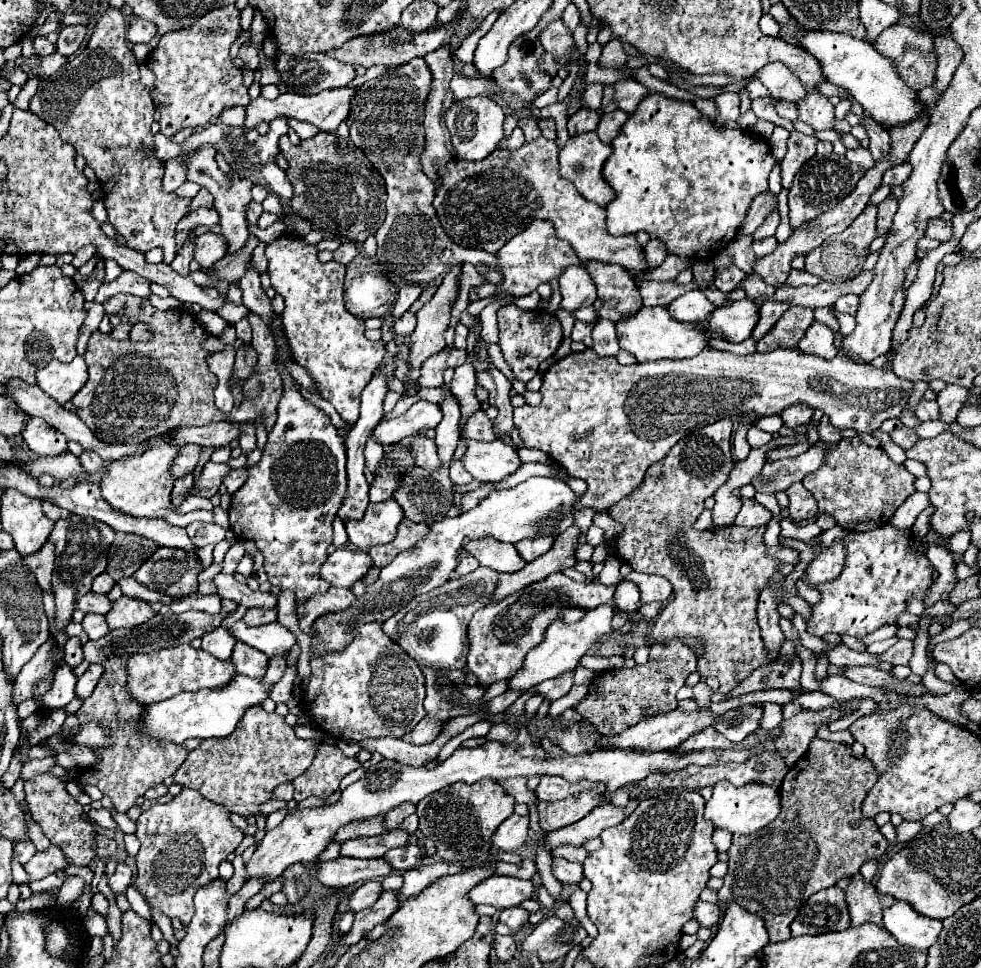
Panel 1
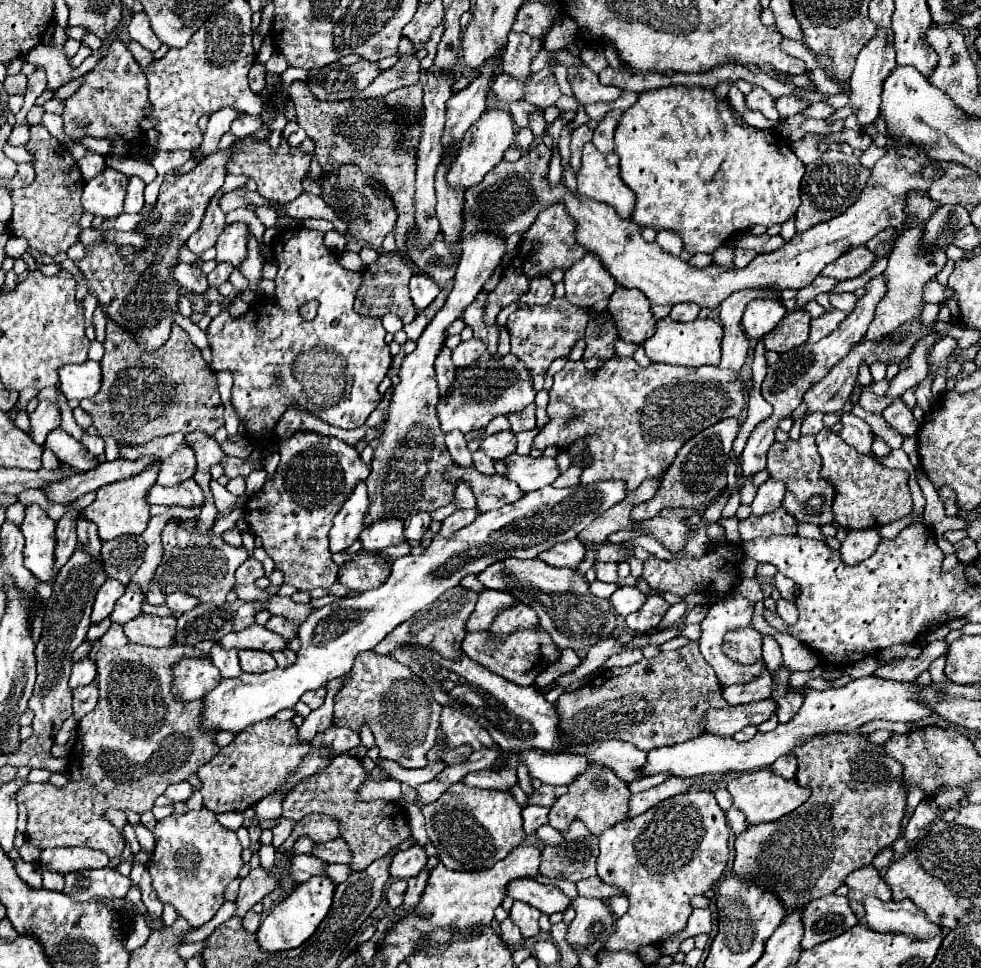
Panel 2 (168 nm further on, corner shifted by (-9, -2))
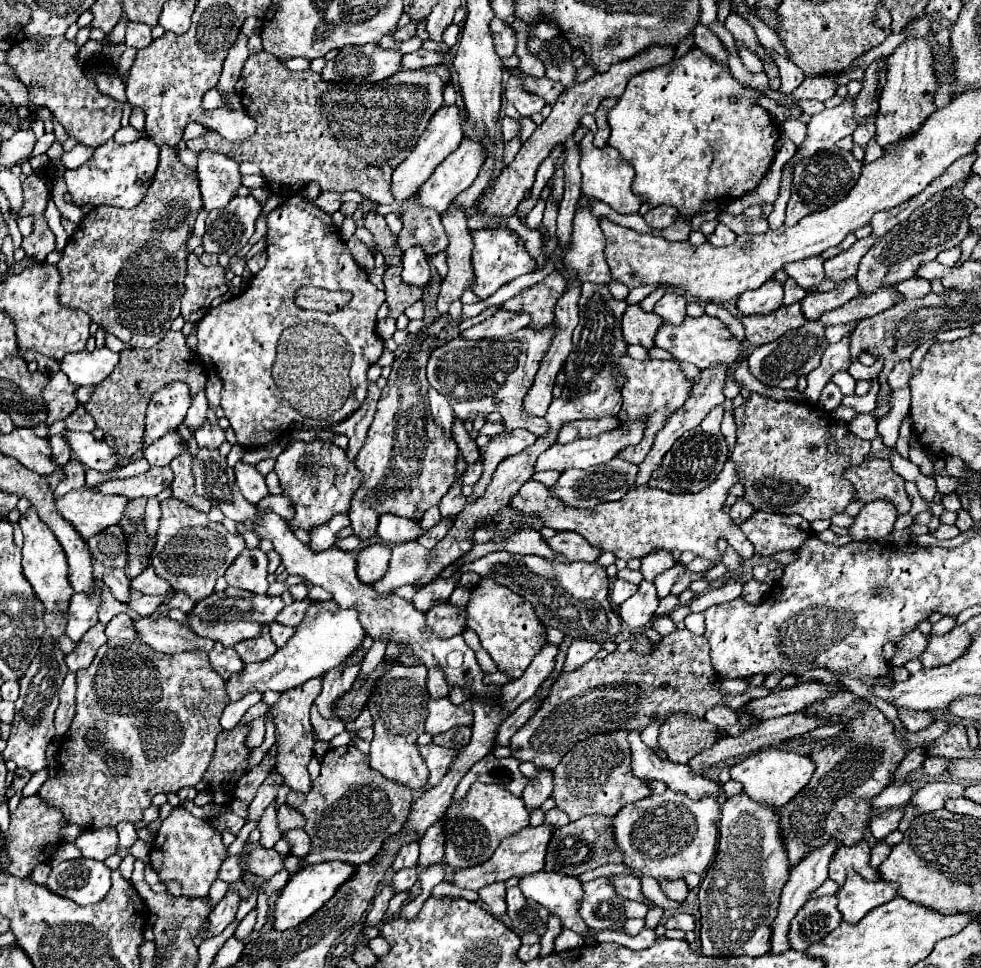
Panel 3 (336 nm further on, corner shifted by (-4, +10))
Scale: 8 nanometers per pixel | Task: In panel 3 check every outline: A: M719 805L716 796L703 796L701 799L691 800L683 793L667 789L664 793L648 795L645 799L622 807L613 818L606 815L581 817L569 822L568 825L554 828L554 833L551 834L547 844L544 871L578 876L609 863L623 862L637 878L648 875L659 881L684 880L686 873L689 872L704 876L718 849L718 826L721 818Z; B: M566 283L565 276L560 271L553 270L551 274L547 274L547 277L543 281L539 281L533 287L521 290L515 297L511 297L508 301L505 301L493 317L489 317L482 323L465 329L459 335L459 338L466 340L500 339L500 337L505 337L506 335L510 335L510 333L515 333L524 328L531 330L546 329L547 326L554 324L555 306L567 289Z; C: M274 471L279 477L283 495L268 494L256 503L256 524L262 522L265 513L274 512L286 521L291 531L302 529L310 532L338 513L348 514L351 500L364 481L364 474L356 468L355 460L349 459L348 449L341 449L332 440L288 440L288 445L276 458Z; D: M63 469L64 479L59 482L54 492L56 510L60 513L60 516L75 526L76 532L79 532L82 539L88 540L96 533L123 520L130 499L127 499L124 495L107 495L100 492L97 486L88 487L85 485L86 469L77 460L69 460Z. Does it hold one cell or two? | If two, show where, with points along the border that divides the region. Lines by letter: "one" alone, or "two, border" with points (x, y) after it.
A: two, border (612, 818), (613, 838), (622, 861)
B: two, border (501, 308), (509, 311), (524, 312), (529, 317), (525, 325), (526, 327)
C: two, border (283, 495), (290, 500), (294, 509), (292, 517), (285, 520)
D: two, border (85, 485), (70, 490), (56, 499)

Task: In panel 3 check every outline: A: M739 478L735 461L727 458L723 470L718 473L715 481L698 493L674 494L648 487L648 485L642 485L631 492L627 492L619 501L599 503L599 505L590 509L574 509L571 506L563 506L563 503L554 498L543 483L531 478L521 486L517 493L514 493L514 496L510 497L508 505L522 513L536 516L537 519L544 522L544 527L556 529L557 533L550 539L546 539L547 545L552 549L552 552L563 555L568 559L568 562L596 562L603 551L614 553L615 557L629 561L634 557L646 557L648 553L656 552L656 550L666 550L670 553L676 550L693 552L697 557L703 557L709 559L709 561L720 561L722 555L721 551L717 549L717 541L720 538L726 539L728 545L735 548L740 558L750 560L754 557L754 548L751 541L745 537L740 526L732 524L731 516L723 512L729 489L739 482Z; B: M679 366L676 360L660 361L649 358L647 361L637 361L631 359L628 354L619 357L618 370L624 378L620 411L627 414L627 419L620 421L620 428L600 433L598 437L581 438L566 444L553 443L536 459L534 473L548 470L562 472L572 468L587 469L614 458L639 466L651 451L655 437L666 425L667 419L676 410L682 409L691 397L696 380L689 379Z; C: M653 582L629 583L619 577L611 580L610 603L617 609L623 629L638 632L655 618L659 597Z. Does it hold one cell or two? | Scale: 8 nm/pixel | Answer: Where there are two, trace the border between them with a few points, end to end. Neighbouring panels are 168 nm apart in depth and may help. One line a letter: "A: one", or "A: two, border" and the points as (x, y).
A: two, border (557, 531), (563, 529), (577, 532), (602, 551)
B: two, border (621, 427), (635, 420), (644, 425), (641, 439), (636, 444), (628, 444), (616, 457)
C: two, border (638, 584), (633, 594), (617, 608)

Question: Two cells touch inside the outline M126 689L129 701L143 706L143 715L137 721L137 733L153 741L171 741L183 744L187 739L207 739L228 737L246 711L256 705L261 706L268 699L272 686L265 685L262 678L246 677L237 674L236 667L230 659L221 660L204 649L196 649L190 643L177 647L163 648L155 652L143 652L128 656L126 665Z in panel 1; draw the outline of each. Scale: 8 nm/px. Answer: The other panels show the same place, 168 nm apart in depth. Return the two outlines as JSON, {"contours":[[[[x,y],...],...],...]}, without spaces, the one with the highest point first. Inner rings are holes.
{"contours":[[[[190,643],[163,648],[160,651],[130,655],[126,669],[124,688],[128,693],[129,701],[136,702],[139,706],[152,705],[182,692],[223,689],[238,675],[231,658],[218,659],[204,649],[192,647]]],[[[238,674],[233,682],[223,689],[182,692],[164,701],[143,706],[143,715],[139,717],[135,729],[141,737],[149,740],[171,741],[176,744],[183,744],[187,739],[228,737],[238,727],[250,707],[261,706],[268,699],[272,688],[265,685],[262,678]]]]}

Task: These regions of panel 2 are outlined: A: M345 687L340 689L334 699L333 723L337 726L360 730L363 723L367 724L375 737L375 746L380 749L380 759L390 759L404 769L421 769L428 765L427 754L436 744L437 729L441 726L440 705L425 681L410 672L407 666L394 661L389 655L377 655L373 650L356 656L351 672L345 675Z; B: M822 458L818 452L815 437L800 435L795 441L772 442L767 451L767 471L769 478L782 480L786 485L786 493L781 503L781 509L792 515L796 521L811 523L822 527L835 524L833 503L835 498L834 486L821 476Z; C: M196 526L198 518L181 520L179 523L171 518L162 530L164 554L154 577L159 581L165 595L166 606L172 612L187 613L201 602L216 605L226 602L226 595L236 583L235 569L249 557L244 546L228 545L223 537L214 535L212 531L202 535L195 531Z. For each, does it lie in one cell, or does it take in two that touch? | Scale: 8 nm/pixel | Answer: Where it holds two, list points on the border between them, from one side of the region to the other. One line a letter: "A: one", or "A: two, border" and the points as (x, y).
A: one
B: one
C: two, border (164, 594), (177, 590), (194, 596), (201, 601)

